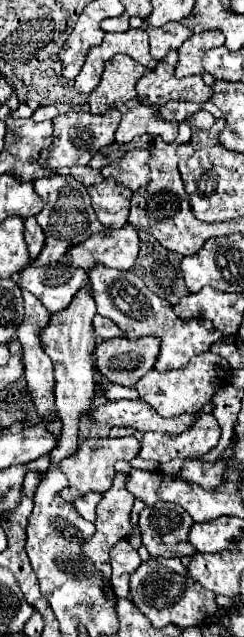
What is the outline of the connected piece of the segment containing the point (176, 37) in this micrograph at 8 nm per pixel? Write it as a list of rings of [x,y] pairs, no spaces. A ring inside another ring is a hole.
[[[133,16],[131,18],[131,28],[141,28],[149,34],[149,42],[151,42],[151,56],[155,60],[161,60],[165,58],[165,54],[169,50],[177,50],[189,36],[189,28],[183,26],[181,22],[169,22],[161,28],[155,28],[155,26],[149,26],[143,18],[137,18]]]

